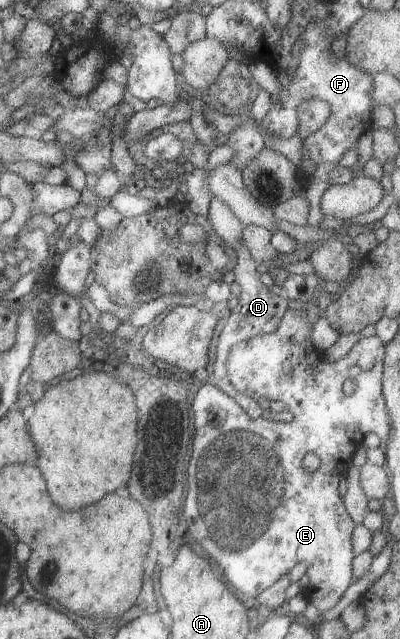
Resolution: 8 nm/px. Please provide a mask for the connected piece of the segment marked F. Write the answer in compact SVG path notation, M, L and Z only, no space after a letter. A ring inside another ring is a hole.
M310 21L302 32L300 40L304 46L294 70L289 72L290 85L281 88L279 97L275 102L270 101L268 112L261 120L260 126L264 127L277 137L287 139L297 134L298 117L297 108L306 99L318 99L329 104L330 114L320 125L318 130L303 139L307 157L315 164L321 162L337 163L344 154L344 150L354 149L359 136L371 126L371 90L373 82L371 76L365 71L352 67L345 58L345 54L338 58L330 56L328 48L333 40L321 21Z

